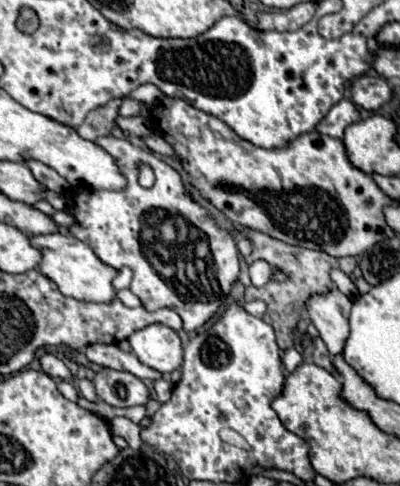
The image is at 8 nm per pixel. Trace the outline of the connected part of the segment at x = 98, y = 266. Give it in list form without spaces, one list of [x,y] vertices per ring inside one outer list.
[[[46,234],[46,236],[30,236],[30,242],[34,248],[42,252],[42,262],[38,270],[54,280],[62,294],[78,298],[78,300],[90,300],[90,302],[106,302],[116,300],[116,288],[112,286],[112,280],[116,278],[118,270],[104,264],[94,250],[84,244],[82,240],[74,236],[64,234]]]

